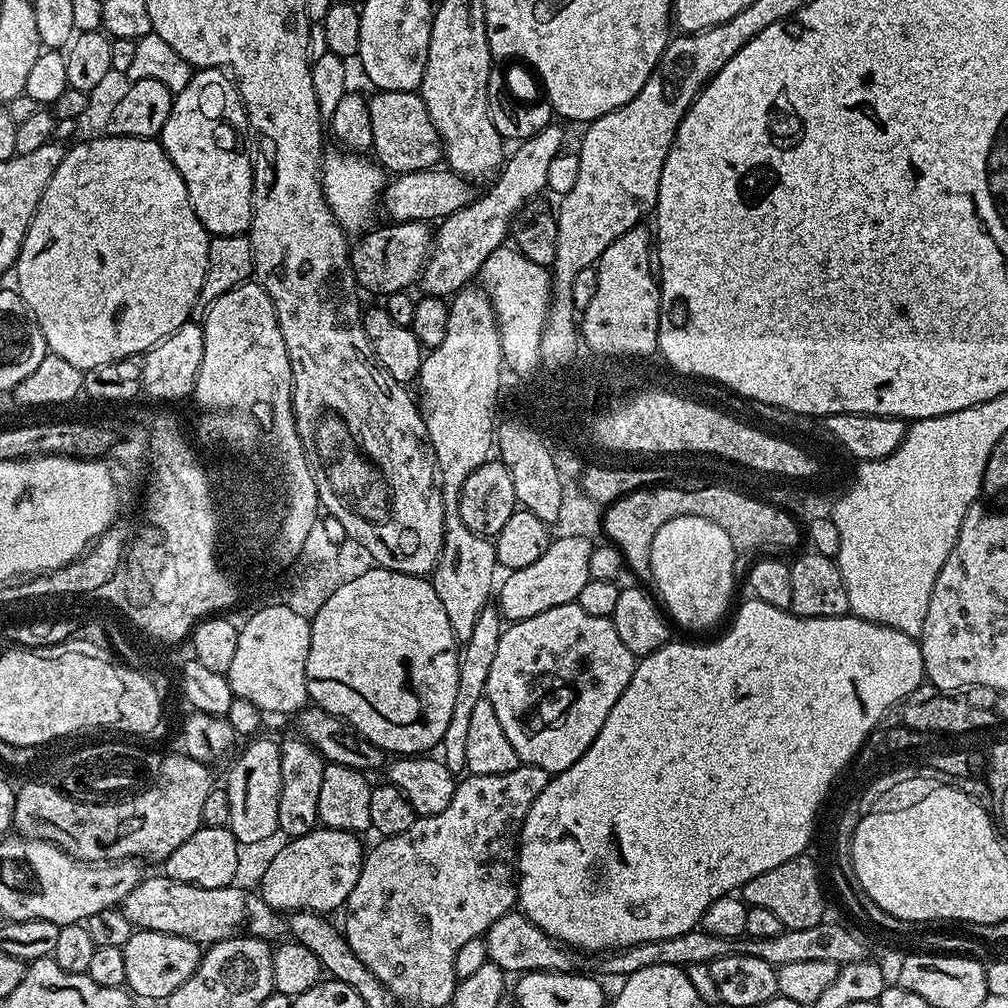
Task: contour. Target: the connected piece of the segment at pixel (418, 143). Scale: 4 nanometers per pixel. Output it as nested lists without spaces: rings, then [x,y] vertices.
[[[373,91],[368,96],[368,109],[372,131],[371,151],[389,173],[422,172],[441,163],[440,135],[430,122],[423,98],[416,92]]]

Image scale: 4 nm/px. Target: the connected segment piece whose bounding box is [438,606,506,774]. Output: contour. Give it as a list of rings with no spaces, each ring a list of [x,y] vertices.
[[[484,607],[474,622],[470,638],[463,641],[458,655],[458,694],[454,698],[454,711],[450,713],[450,723],[446,725],[446,734],[442,734],[438,745],[439,759],[454,774],[463,773],[466,769],[466,737],[470,726],[470,714],[474,705],[486,696],[486,678],[490,678],[490,666],[494,663],[494,653],[498,650],[500,635],[506,627],[499,611],[495,607]]]

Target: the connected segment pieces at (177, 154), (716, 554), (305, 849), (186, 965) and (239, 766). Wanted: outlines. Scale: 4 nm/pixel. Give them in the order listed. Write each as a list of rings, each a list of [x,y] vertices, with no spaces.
[[[201,68],[193,71],[190,82],[186,86],[186,90],[175,93],[172,101],[172,109],[170,110],[170,118],[166,118],[166,126],[162,126],[158,137],[163,144],[166,154],[170,158],[170,162],[174,162],[174,166],[178,170],[178,174],[182,174],[182,182],[186,182],[186,190],[190,194],[190,206],[194,206],[194,214],[198,214],[198,218],[202,222],[202,226],[212,236],[229,236],[230,234],[245,235],[252,226],[252,178],[254,175],[254,156],[248,153],[248,144],[250,148],[250,129],[248,126],[248,116],[244,113],[244,103],[240,101],[240,91],[237,90],[235,83],[230,79],[227,71],[219,68]]]
[[[693,516],[670,518],[670,522],[654,534],[654,542],[650,546],[651,583],[656,584],[660,591],[659,599],[667,615],[684,628],[714,627],[732,600],[736,559],[736,547],[722,526],[714,526],[714,522],[706,518]]]
[[[318,826],[310,834],[291,837],[272,856],[272,861],[264,868],[260,876],[258,891],[261,898],[280,914],[294,912],[319,912],[332,914],[332,911],[343,909],[348,903],[350,890],[354,890],[354,882],[358,882],[358,874],[364,865],[365,845],[360,845],[361,837],[354,832],[334,830]]]
[[[133,931],[124,944],[126,958],[126,988],[133,997],[141,996],[144,1000],[163,1002],[168,999],[198,966],[202,955],[201,945],[190,938],[182,938],[178,934],[162,934],[161,932]]]
[[[253,739],[240,752],[240,757],[233,764],[226,787],[230,798],[229,828],[235,834],[237,843],[260,844],[277,835],[278,824],[278,798],[281,790],[281,762],[280,745],[274,739]]]

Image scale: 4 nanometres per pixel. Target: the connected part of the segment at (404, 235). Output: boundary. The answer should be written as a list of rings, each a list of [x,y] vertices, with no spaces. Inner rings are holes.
[[[419,220],[392,222],[387,226],[389,228],[380,228],[377,232],[365,231],[365,236],[357,244],[355,241],[350,248],[350,263],[357,285],[379,298],[411,289],[411,284],[415,285],[419,281],[420,273],[428,263],[428,253],[432,251],[434,239],[433,229]]]

